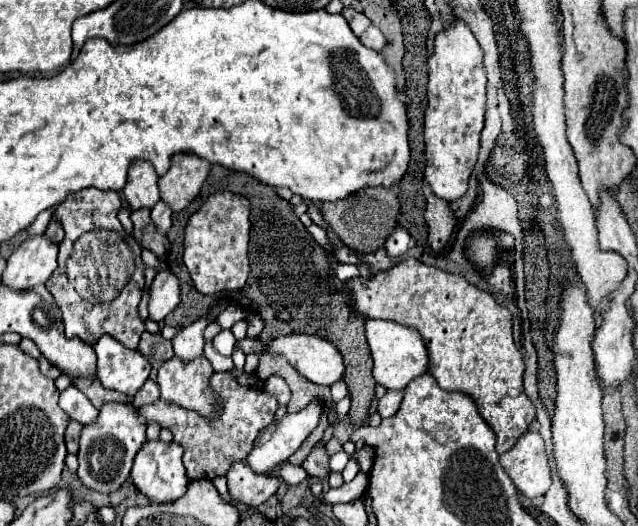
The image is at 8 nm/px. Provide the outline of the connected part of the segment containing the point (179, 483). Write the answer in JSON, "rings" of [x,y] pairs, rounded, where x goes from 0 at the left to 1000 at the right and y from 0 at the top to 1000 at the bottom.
{"rings":[[[232,837],[210,871],[210,886],[204,894],[204,909],[210,924],[235,951],[235,954],[270,954],[279,951],[295,924],[288,909],[288,882],[285,882],[288,852],[276,840],[257,844],[254,837]]]}

